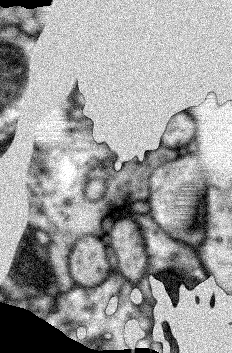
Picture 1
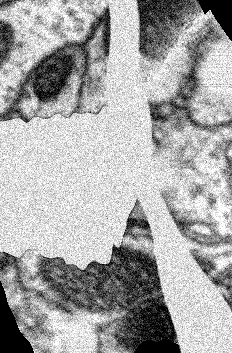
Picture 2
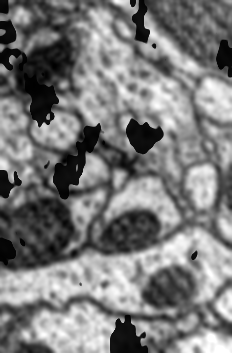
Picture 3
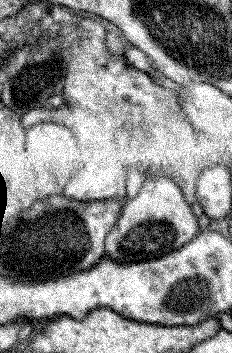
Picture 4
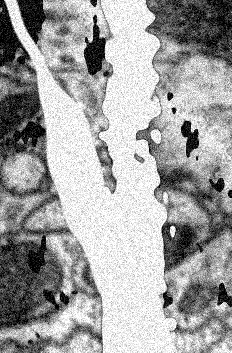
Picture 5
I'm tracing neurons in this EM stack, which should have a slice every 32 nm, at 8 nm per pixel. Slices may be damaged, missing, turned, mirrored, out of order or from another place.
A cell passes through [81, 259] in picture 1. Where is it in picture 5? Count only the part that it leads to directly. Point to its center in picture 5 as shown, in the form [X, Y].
[23, 173]

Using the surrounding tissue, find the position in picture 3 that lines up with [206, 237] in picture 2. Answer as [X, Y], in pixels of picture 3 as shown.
[125, 17]

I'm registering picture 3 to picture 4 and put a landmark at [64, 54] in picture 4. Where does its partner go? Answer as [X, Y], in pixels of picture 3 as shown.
[72, 42]

